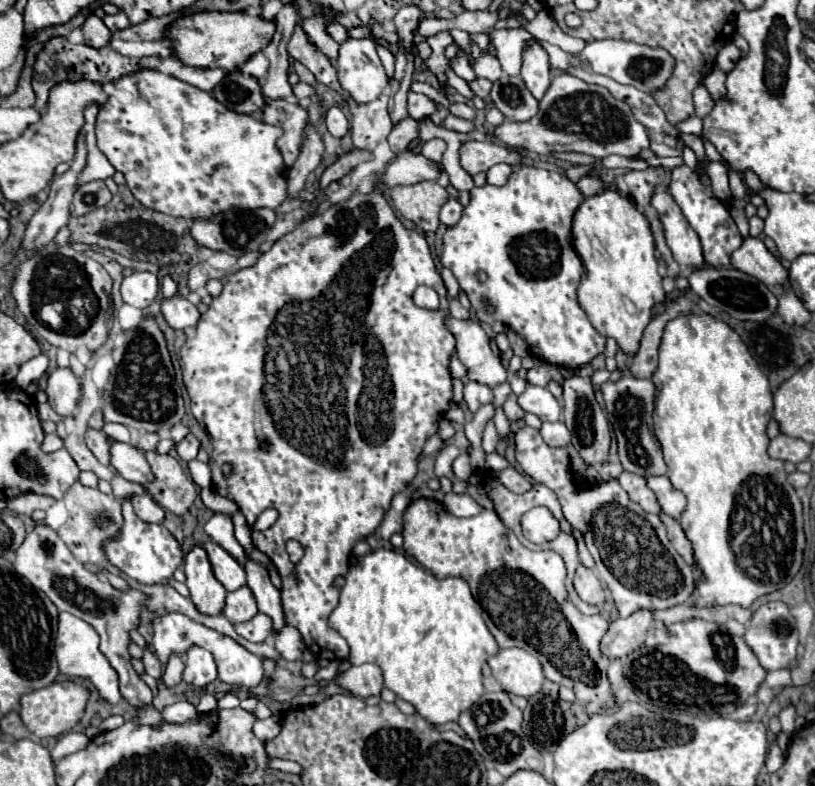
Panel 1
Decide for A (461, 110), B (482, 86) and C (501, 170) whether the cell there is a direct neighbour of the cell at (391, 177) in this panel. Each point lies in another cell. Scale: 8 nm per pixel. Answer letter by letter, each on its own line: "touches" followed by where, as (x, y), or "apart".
A: apart
B: apart
C: apart

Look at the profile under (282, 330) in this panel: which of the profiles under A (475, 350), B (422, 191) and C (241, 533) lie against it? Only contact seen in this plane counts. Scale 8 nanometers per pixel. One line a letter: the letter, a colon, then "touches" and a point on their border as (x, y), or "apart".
A: touches (450, 332)
B: touches (395, 210)
C: touches (248, 526)

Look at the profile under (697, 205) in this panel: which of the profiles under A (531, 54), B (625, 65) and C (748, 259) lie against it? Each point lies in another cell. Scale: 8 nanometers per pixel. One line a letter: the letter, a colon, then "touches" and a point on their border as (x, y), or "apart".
A: apart
B: apart
C: touches (734, 251)

